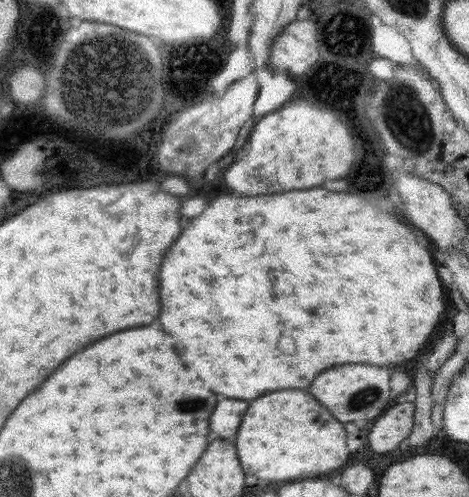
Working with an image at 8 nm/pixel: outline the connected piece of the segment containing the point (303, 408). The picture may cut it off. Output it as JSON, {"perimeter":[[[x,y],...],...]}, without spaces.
{"perimeter":[[[282,390],[254,400],[236,434],[236,450],[244,472],[262,480],[298,480],[332,474],[346,466],[350,454],[344,426],[306,390]]]}

